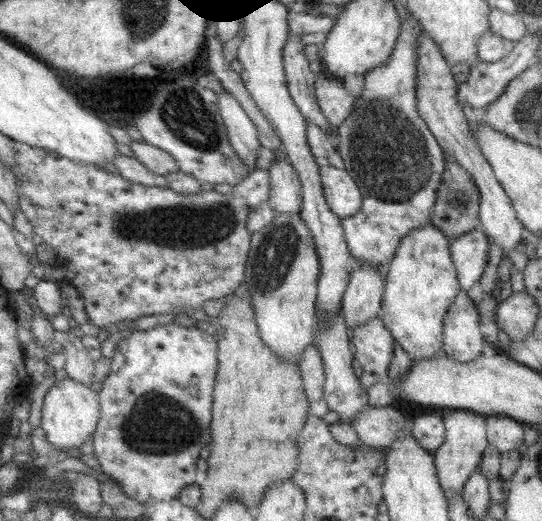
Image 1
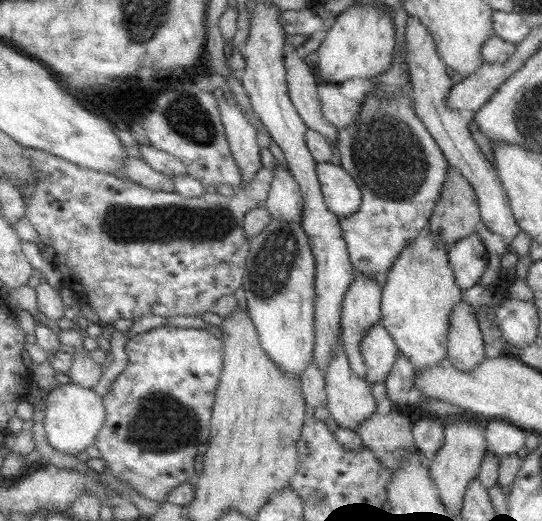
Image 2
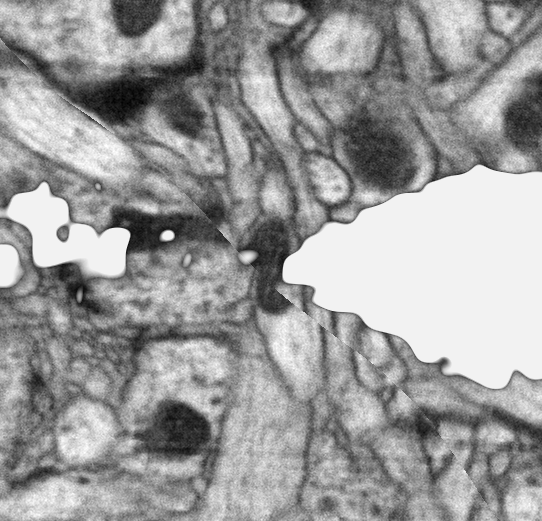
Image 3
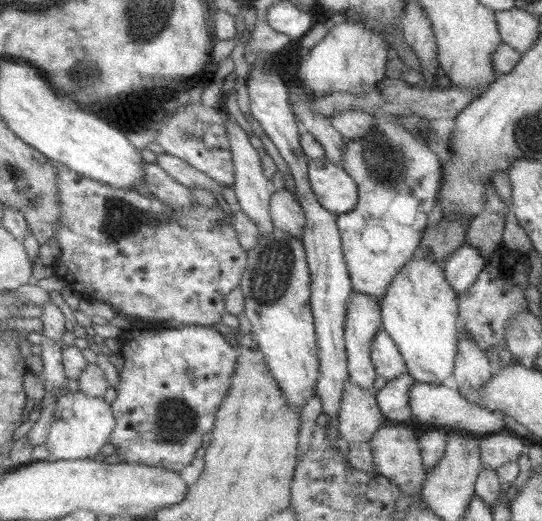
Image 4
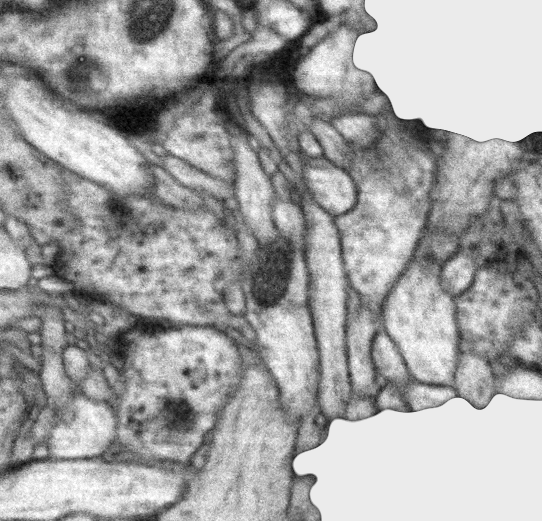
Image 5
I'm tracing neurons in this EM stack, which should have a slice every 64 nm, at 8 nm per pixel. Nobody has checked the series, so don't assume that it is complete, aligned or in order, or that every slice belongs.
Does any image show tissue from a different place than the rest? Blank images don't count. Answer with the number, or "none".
none

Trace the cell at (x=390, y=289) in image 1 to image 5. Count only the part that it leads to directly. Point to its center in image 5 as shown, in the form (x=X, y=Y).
(x=420, y=317)

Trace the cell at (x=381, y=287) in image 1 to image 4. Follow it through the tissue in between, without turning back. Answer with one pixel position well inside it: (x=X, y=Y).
(x=366, y=314)

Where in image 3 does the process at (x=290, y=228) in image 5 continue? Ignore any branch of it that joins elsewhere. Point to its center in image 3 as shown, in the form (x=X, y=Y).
(x=278, y=198)

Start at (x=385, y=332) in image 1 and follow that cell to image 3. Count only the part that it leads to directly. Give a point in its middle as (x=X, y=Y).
(x=376, y=345)

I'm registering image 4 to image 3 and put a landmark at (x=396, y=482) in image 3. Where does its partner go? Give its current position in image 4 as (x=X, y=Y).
(x=388, y=473)

